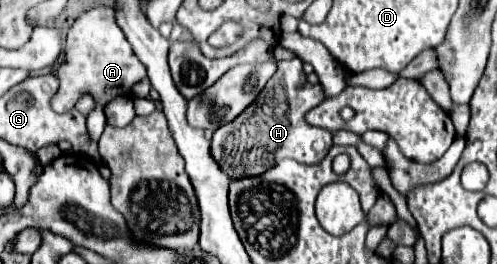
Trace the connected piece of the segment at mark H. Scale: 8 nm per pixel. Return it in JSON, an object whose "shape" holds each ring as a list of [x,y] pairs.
{"shape":[[[302,60],[278,62],[276,74],[268,80],[258,98],[230,124],[220,126],[212,138],[212,156],[230,178],[262,174],[276,160],[294,158],[302,164],[318,164],[332,148],[332,132],[306,122],[306,112],[324,100],[322,86],[312,86],[302,70]]]}

